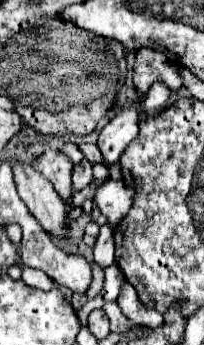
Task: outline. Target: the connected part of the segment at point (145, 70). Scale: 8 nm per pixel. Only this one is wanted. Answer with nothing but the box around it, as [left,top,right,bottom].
[134,49,182,97]

